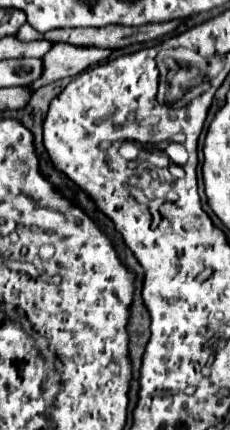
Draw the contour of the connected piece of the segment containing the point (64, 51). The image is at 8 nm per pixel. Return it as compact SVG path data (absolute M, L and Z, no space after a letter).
M54 44L52 50L44 56L44 78L32 84L32 90L52 84L62 78L72 78L86 68L98 64L100 60L110 58L114 50L110 48L96 48L96 46L72 46L72 44Z

